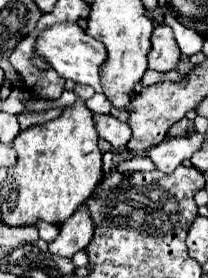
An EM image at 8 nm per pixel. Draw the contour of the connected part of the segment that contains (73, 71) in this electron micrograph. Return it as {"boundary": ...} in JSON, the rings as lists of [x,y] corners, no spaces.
{"boundary":[[[62,22],[62,24],[54,24],[54,26],[40,32],[40,36],[36,38],[36,44],[34,44],[32,64],[38,70],[52,68],[64,80],[72,80],[72,82],[78,82],[78,84],[88,84],[96,92],[100,92],[98,66],[102,64],[104,58],[106,58],[106,48],[102,48],[102,44],[98,44],[98,40],[86,36],[86,32],[78,24]]]}

